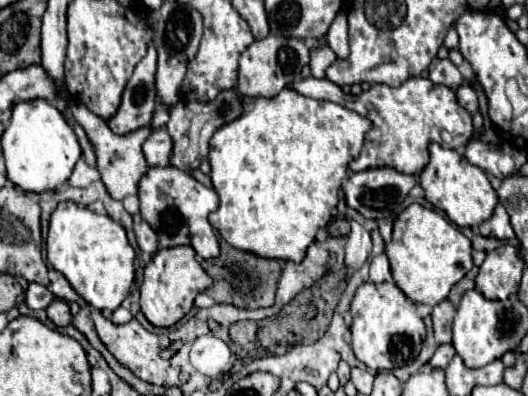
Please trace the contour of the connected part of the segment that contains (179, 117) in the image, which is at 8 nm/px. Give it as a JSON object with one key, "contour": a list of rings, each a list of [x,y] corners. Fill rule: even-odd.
{"contour":[[[234,89],[222,91],[210,103],[184,103],[184,101],[180,101],[176,107],[170,109],[170,121],[166,125],[166,131],[174,141],[170,165],[178,167],[178,169],[186,169],[186,171],[196,169],[200,165],[200,161],[208,155],[210,139],[216,133],[216,129],[234,121],[240,113],[242,113],[242,99]],[[184,161],[186,161],[186,165],[184,165]]]}

